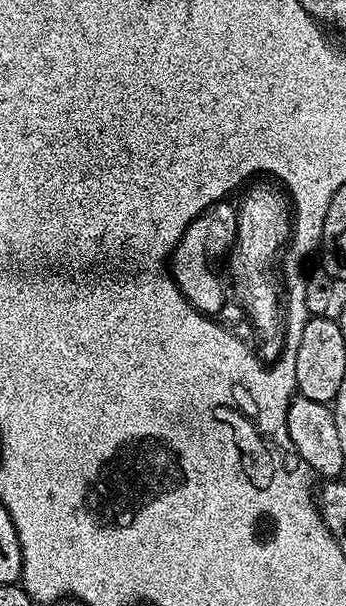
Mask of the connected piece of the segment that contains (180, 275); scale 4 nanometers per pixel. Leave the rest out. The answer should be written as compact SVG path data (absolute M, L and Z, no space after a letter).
M221 200L206 207L193 222L188 225L182 240L172 250L170 269L172 278L187 302L199 314L220 316L233 301L232 280L229 274L229 258L232 246L236 242L236 229L239 216L237 207L231 201Z

